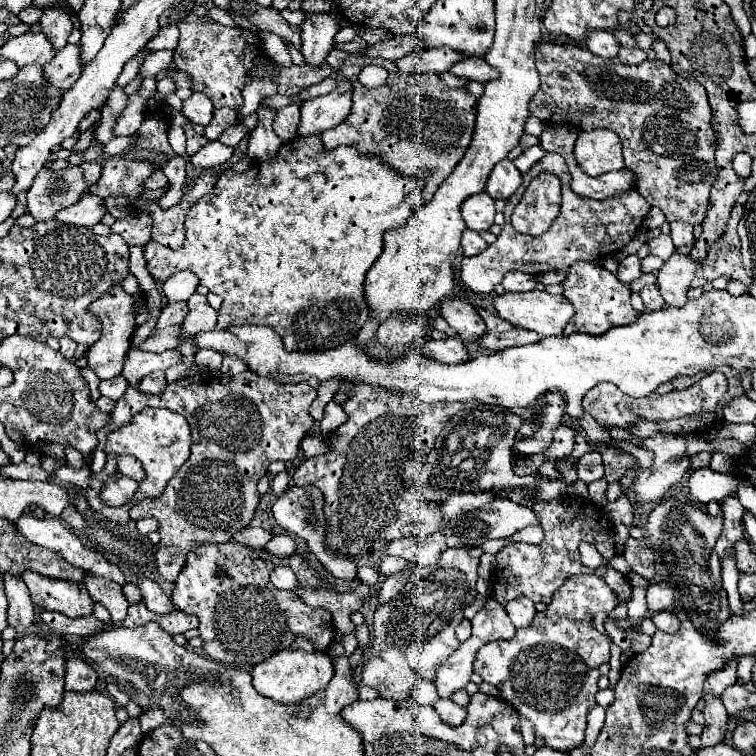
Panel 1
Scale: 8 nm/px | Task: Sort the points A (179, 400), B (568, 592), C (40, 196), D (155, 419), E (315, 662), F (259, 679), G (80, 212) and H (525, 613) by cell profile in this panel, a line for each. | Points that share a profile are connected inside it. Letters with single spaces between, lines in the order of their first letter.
A
B
C
D
E F
G
H

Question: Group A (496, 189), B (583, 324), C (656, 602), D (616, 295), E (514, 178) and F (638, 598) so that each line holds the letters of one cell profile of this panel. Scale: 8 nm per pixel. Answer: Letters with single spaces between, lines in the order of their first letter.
A E
B D
C
F

